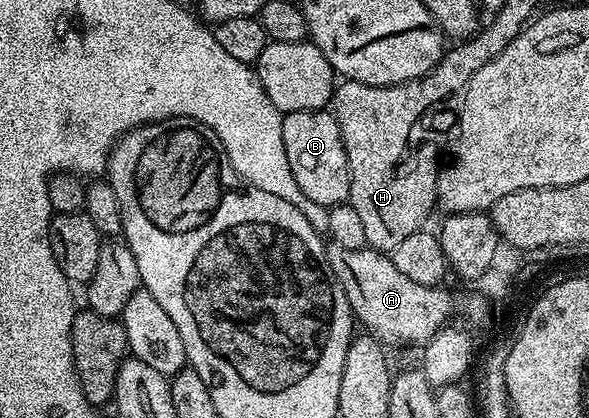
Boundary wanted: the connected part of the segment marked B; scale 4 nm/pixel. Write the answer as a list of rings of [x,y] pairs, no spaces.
[[[313,109],[287,113],[282,119],[282,130],[284,151],[288,151],[288,167],[292,167],[292,175],[296,175],[300,191],[304,191],[312,203],[327,207],[347,204],[350,200],[350,168],[333,112]]]

